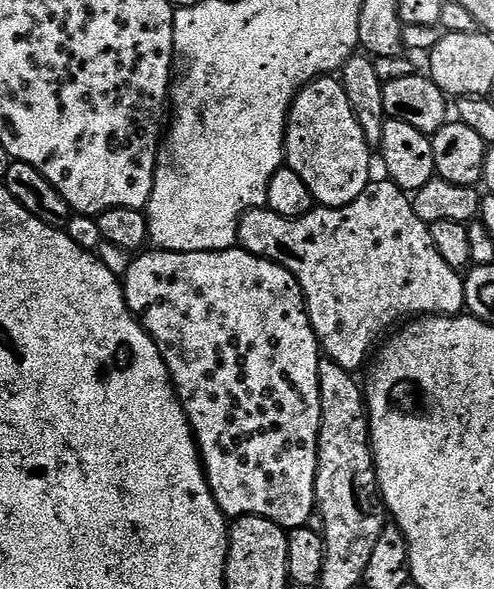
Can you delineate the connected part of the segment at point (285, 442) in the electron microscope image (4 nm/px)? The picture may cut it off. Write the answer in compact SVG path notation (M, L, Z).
M242 247L222 249L221 251L213 251L212 253L147 252L148 251L140 252L138 256L132 260L126 273L122 274L121 284L123 286L123 294L127 300L127 306L131 308L131 314L141 322L143 329L155 340L155 346L161 351L161 355L165 359L167 370L171 376L171 384L175 386L175 394L178 395L179 402L183 404L183 409L187 413L187 421L191 424L191 432L194 433L195 440L199 447L203 468L207 474L207 482L211 488L211 494L214 495L215 502L219 504L220 511L223 512L224 517L228 519L234 519L236 517L260 517L261 519L269 519L288 531L304 528L309 519L309 515L316 512L317 509L315 503L315 472L319 466L319 428L321 427L321 391L319 390L319 362L321 360L321 350L319 348L319 340L315 338L315 332L313 331L311 320L307 314L307 302L303 299L303 292L297 283L297 279L292 273L285 271L285 267L281 267L272 261L267 261L264 257L253 255L249 251L242 249Z

